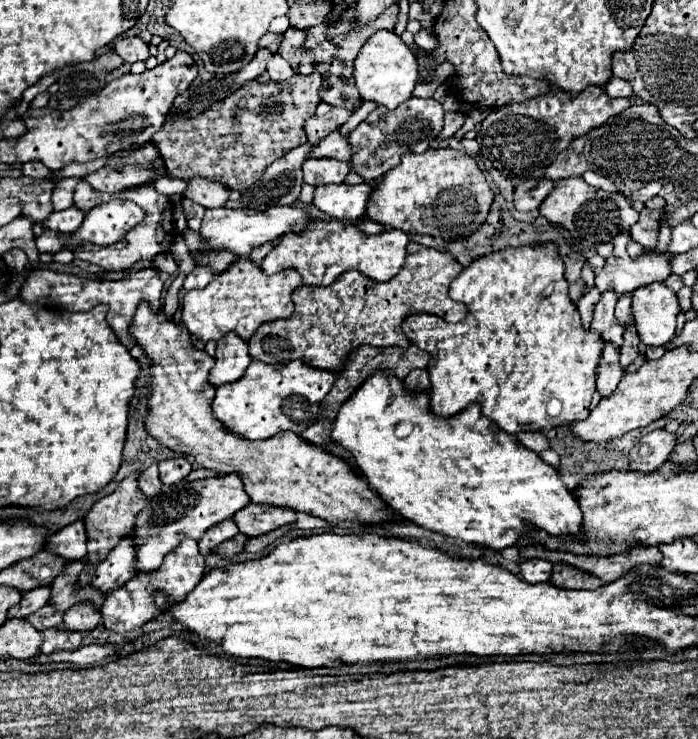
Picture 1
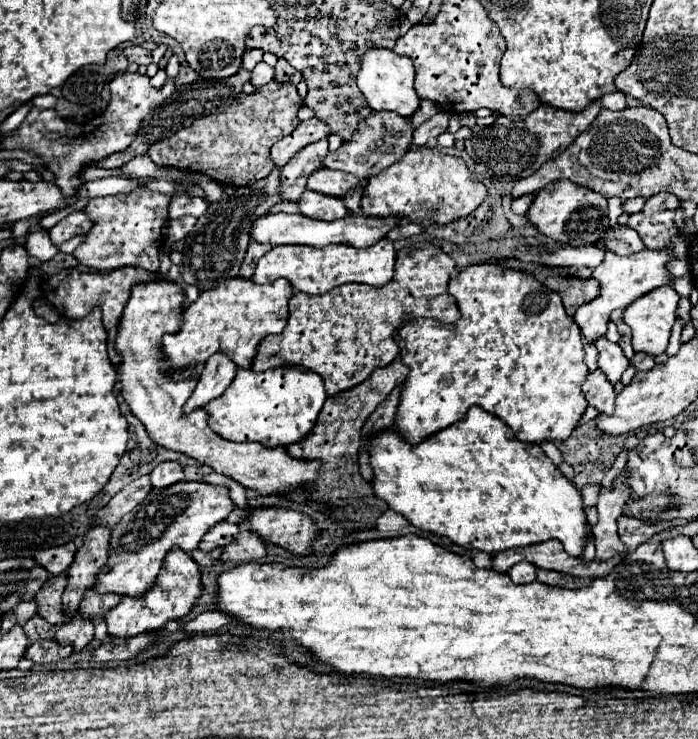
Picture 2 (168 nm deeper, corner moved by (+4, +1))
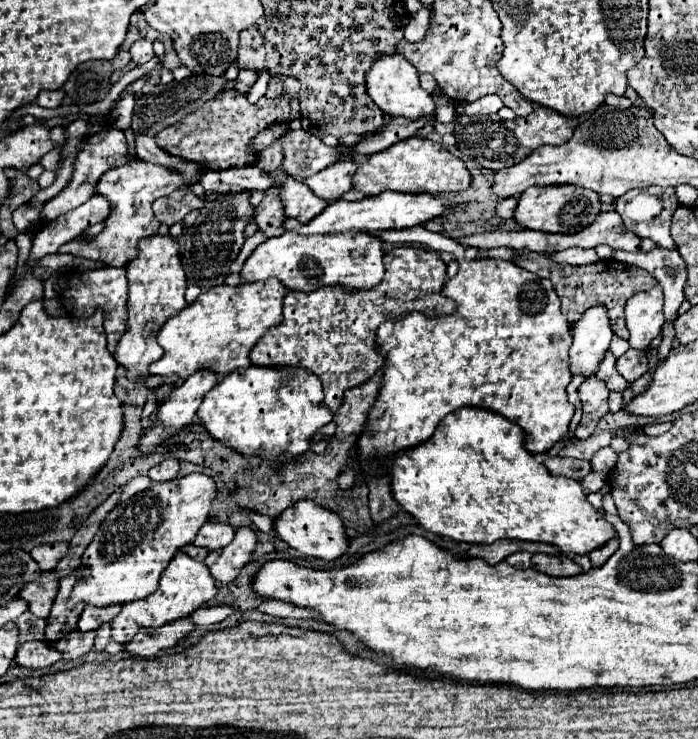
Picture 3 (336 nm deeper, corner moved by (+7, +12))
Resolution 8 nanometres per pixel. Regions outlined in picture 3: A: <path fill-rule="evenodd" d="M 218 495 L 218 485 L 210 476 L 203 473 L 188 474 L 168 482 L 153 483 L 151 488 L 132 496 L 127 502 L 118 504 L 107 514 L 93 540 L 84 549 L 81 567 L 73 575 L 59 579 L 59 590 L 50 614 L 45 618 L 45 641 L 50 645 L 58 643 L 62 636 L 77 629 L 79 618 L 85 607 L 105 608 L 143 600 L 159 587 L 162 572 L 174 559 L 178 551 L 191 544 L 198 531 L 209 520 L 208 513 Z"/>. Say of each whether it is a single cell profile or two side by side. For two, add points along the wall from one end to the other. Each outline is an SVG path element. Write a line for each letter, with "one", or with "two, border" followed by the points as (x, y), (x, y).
A: two, border (82, 566), (83, 571), (69, 593), (66, 606), (83, 606)

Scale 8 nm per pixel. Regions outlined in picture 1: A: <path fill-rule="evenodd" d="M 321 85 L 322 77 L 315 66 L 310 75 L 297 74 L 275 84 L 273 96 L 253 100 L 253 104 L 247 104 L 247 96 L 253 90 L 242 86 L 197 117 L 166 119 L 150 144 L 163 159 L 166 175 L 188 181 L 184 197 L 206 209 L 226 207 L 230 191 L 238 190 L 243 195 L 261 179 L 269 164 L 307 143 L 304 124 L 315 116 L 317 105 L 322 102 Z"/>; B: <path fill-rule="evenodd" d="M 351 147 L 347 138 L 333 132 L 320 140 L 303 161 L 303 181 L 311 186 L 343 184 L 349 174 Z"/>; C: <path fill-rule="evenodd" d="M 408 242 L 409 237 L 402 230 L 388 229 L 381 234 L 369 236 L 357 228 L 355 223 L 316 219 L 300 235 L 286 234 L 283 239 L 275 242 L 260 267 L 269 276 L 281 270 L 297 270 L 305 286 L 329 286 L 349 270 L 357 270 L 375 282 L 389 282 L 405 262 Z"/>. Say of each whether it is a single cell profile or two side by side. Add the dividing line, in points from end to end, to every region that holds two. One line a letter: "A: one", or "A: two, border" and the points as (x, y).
A: two, border (187, 180), (196, 176), (206, 177), (211, 180), (220, 181), (230, 190)
B: two, border (308, 159), (330, 157), (345, 160), (349, 163)
C: one

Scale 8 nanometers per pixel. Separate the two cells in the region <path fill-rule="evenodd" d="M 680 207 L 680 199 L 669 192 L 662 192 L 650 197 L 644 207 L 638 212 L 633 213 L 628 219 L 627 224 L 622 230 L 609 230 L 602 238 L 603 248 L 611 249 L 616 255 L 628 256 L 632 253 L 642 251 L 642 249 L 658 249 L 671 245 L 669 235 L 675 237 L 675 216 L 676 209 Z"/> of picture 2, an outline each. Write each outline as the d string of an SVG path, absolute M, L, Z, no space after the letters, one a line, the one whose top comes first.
M669 192L653 195L638 213L628 218L625 226L637 231L645 248L665 248L672 243L669 235L675 237L675 210L679 207L680 199L676 195Z
M624 226L622 230L609 230L602 238L603 248L611 249L616 255L628 256L645 249L637 231Z

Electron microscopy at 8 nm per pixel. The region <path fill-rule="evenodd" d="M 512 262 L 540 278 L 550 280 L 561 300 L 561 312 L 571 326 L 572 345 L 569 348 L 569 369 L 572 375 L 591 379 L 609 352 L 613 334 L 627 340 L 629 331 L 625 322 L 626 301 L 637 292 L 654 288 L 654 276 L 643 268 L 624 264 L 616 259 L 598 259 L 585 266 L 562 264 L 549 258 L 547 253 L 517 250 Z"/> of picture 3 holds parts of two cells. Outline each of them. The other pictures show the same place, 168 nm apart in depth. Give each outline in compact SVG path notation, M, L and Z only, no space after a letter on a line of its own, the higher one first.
M517 250L512 262L519 268L526 269L540 278L550 280L554 292L557 292L558 297L560 297L561 312L571 328L579 323L582 315L585 315L589 308L599 305L599 307L607 310L607 319L609 319L609 326L611 326L613 334L622 340L629 338L629 331L625 322L626 301L637 292L648 291L655 286L654 276L646 270L618 262L616 259L598 259L598 262L585 264L585 266L572 266L550 259L547 253Z
M594 305L582 315L571 329L572 345L569 348L569 369L572 375L591 379L609 352L613 337L606 308Z

